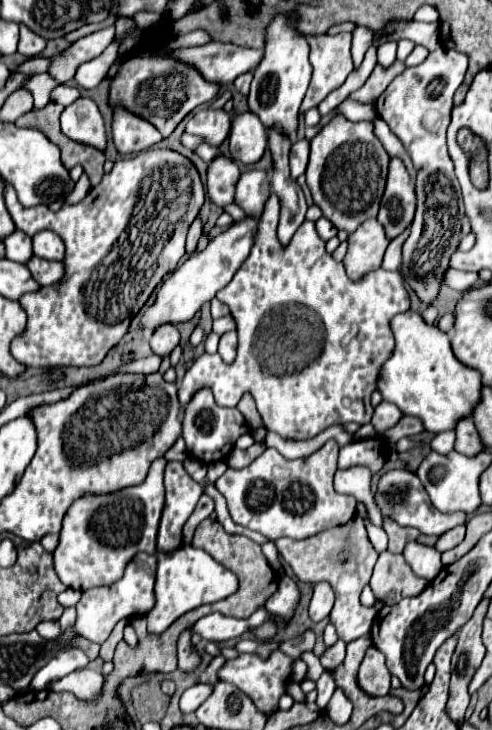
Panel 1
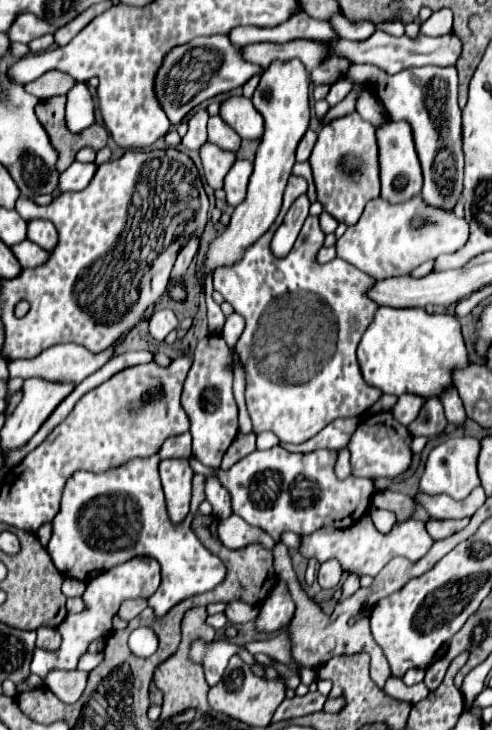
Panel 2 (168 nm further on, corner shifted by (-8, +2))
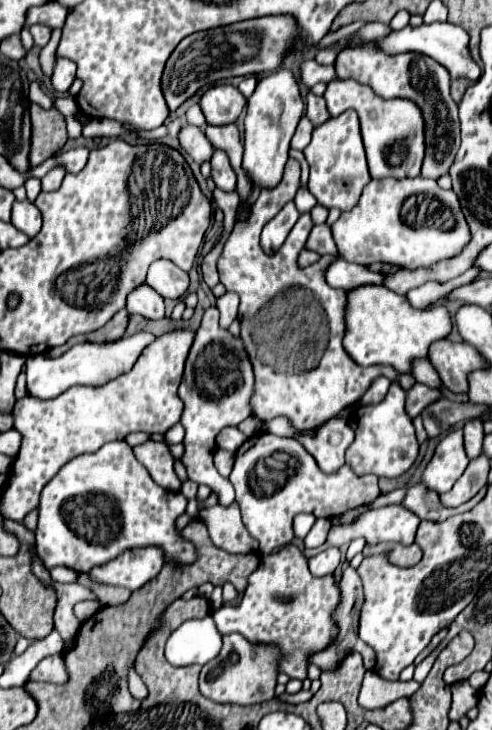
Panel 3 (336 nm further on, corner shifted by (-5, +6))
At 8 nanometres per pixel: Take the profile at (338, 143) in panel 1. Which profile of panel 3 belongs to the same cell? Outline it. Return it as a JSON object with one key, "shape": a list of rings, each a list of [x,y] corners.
{"shape":[[[344,111],[342,115],[316,127],[304,155],[310,165],[308,191],[316,197],[316,201],[328,209],[338,207],[340,211],[350,211],[358,203],[364,185],[370,181],[358,115],[354,111]]]}

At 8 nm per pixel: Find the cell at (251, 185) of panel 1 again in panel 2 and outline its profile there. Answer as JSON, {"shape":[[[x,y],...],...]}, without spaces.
{"shape":[[[241,159],[235,161],[233,169],[225,177],[225,193],[227,193],[227,203],[229,205],[235,207],[241,201],[245,201],[245,193],[247,193],[251,173],[253,173],[253,163],[251,161],[241,161]]]}

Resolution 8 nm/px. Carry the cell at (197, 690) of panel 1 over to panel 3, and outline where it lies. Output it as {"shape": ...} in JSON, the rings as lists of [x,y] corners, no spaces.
{"shape":[[[190,619],[182,623],[166,641],[166,659],[172,665],[206,665],[218,655],[222,647],[222,635],[214,629],[214,621]]]}

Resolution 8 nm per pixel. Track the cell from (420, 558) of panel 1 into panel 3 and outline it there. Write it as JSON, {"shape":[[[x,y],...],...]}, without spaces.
{"shape":[[[386,505],[386,507],[380,507],[380,509],[374,509],[374,511],[366,511],[364,515],[358,517],[356,523],[352,525],[334,525],[328,533],[328,539],[316,547],[316,549],[304,549],[304,555],[306,557],[314,557],[318,555],[322,549],[328,549],[328,547],[342,547],[346,543],[350,543],[352,539],[356,537],[364,537],[368,543],[378,543],[378,541],[396,541],[396,543],[402,543],[402,545],[410,545],[414,543],[414,533],[420,525],[420,519],[410,513],[406,507],[402,505]]]}

